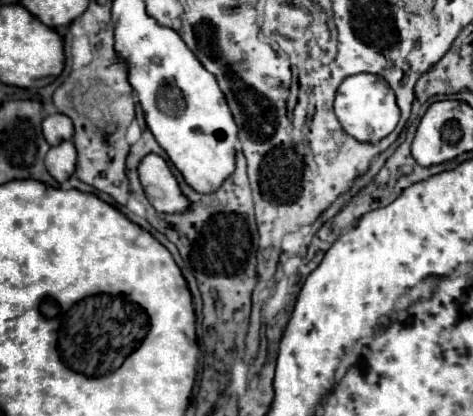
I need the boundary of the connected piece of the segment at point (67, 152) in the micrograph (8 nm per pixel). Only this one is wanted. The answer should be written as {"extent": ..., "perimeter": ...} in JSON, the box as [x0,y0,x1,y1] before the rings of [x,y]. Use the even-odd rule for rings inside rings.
{"extent":[45,140,77,184],"perimeter":[[[65,140],[57,146],[51,146],[49,154],[45,156],[45,166],[47,166],[49,174],[59,184],[63,184],[75,172],[75,160],[77,160],[77,150],[71,140]]]}

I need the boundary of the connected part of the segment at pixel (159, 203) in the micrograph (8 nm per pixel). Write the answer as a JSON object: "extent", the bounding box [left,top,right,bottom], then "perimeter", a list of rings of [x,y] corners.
{"extent":[139,154,191,214],"perimeter":[[[147,154],[139,166],[139,178],[145,188],[147,200],[157,212],[181,214],[191,208],[189,198],[181,192],[177,178],[161,156]]]}

